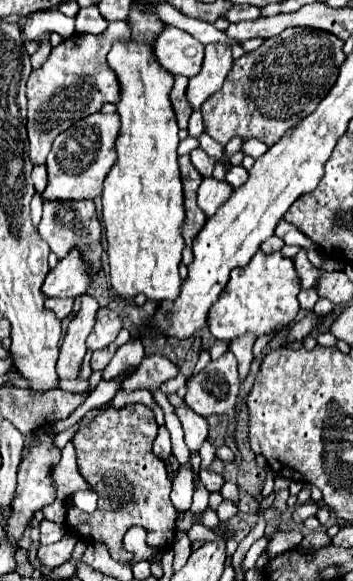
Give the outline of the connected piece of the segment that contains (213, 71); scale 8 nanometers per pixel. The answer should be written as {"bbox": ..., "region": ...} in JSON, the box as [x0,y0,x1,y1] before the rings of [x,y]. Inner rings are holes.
{"bbox":[187,44,231,110],"region":[[[207,44],[201,72],[189,78],[187,102],[197,110],[209,96],[213,96],[225,82],[231,68],[231,48],[227,44]]]}

